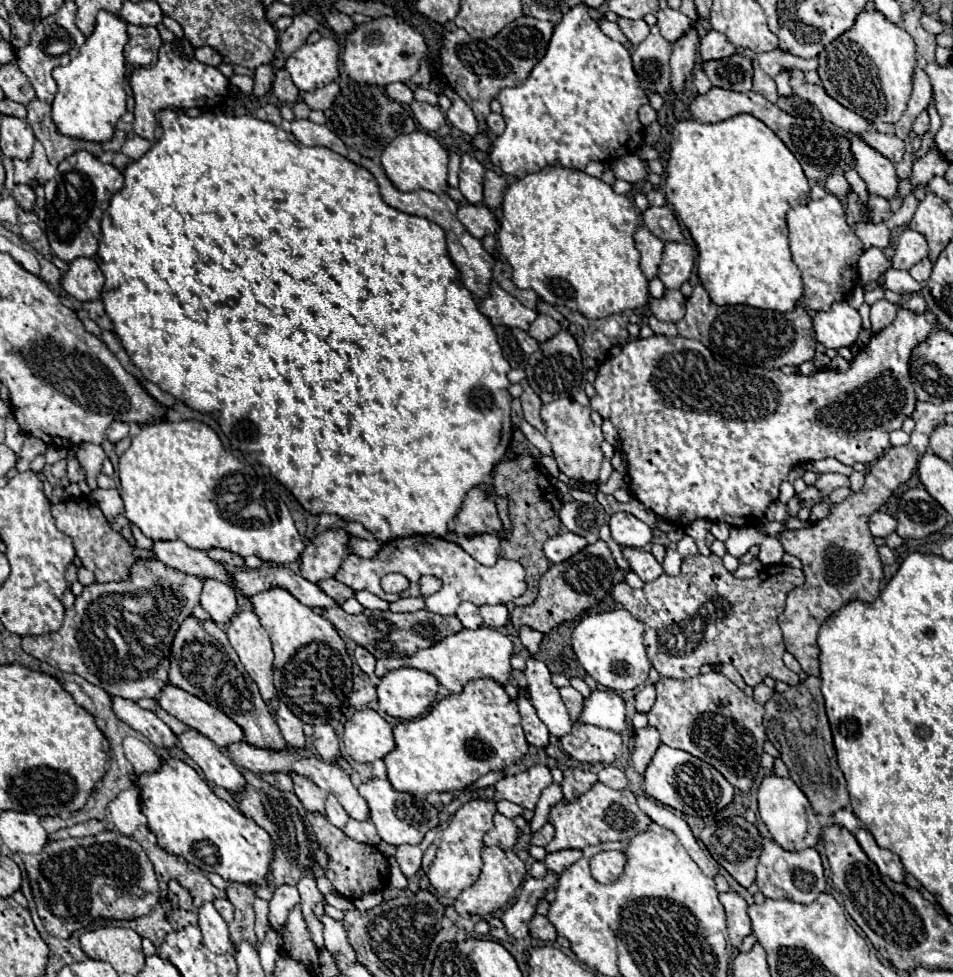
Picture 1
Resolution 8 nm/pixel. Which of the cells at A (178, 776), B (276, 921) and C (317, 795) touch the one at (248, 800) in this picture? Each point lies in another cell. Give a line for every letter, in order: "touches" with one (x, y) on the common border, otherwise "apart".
A: touches (265, 831)
B: touches (280, 885)
C: touches (299, 800)

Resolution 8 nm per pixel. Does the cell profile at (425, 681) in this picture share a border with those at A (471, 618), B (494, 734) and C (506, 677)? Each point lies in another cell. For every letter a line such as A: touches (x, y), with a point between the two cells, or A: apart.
A: apart
B: touches (419, 716)
C: touches (412, 667)

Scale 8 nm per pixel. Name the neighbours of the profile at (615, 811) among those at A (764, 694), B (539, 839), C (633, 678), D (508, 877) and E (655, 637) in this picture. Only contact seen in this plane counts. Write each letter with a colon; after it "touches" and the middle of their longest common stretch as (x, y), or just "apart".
A: apart
B: touches (554, 832)
C: apart
D: apart
E: apart

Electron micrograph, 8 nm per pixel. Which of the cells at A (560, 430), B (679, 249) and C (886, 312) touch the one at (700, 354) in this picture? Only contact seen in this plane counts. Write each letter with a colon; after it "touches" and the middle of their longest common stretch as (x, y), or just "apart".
A: touches (590, 406)
B: apart
C: touches (890, 323)

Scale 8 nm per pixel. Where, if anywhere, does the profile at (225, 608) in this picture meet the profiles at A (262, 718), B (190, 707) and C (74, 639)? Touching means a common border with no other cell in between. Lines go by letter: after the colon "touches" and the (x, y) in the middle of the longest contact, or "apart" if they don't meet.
A: touches (215, 622)
B: apart
C: touches (200, 592)

